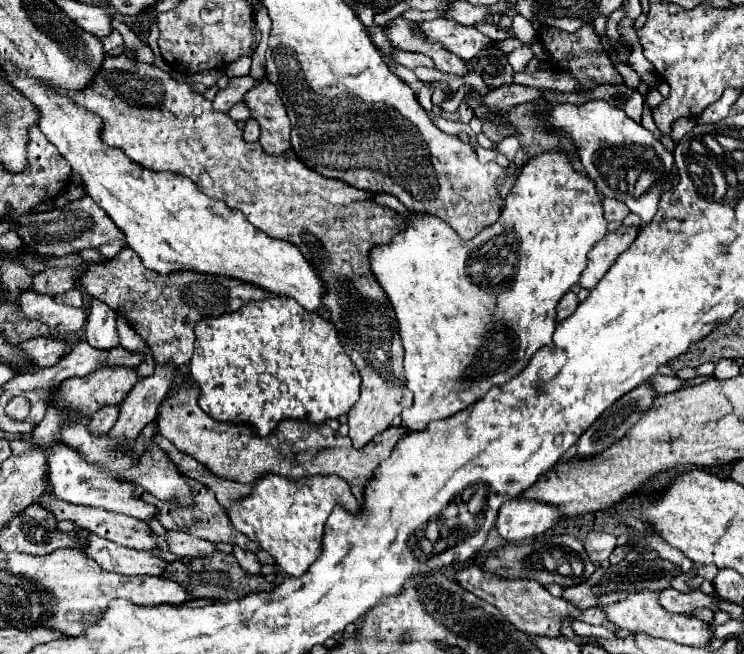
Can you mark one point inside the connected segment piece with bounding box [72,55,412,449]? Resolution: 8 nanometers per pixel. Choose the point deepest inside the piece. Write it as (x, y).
(159, 123)

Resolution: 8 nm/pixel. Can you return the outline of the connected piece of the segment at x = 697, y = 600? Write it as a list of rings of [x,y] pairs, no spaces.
[[[666,589],[658,597],[660,607],[664,607],[670,613],[692,613],[696,607],[710,607],[716,609],[716,599],[710,595],[704,595],[702,591],[690,591],[680,593],[676,589]]]

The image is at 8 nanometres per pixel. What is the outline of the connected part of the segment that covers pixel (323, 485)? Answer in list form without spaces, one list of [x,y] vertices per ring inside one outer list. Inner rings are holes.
[[[270,473],[254,483],[254,489],[246,499],[228,509],[228,517],[240,533],[266,549],[282,571],[298,577],[304,575],[320,555],[324,525],[336,505],[346,509],[346,513],[360,513],[358,501],[348,483],[336,475],[314,475],[292,483],[290,479]]]

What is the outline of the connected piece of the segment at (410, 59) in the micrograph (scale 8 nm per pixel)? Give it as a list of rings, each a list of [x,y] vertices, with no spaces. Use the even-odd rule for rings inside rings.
[[[398,51],[398,65],[404,65],[404,67],[418,67],[418,65],[434,67],[430,59],[422,57],[422,55],[414,55],[414,53],[404,53],[404,51]]]

